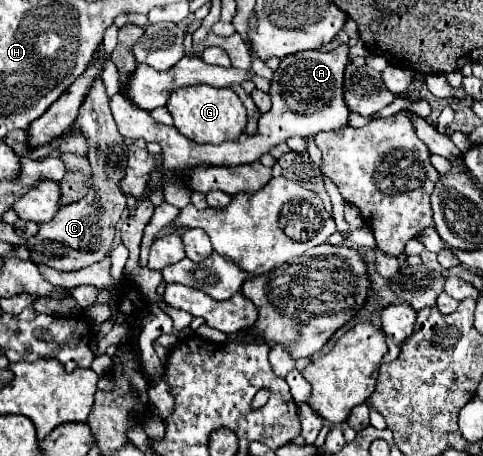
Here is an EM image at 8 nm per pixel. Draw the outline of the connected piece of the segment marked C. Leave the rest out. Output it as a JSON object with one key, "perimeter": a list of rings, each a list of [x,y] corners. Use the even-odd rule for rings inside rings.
{"perimeter":[[[100,76],[94,78],[84,102],[80,106],[76,124],[88,144],[88,160],[90,160],[92,174],[94,174],[92,188],[88,190],[86,198],[82,198],[76,204],[62,206],[50,222],[38,224],[36,236],[26,240],[26,244],[24,244],[24,248],[28,248],[30,260],[34,264],[46,264],[60,272],[80,270],[80,268],[86,268],[86,266],[106,258],[112,248],[112,242],[114,242],[116,224],[122,216],[122,210],[126,208],[126,198],[118,192],[118,184],[126,170],[128,146],[124,144],[124,136],[120,136],[116,130],[116,122],[114,122],[114,118],[110,114],[110,106],[108,106],[106,86]]]}

